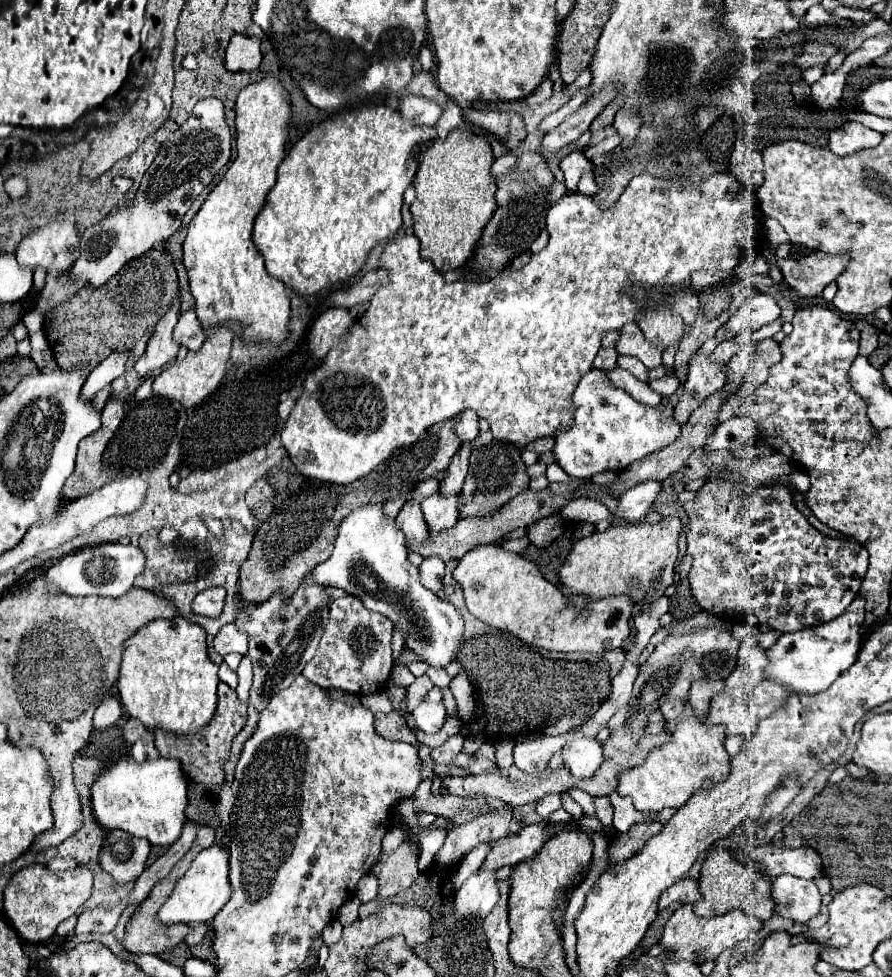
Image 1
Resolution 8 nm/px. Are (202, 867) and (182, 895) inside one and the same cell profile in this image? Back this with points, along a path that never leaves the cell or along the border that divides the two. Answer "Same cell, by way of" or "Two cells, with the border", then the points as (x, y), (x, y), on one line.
Same cell, by way of (191, 880)

